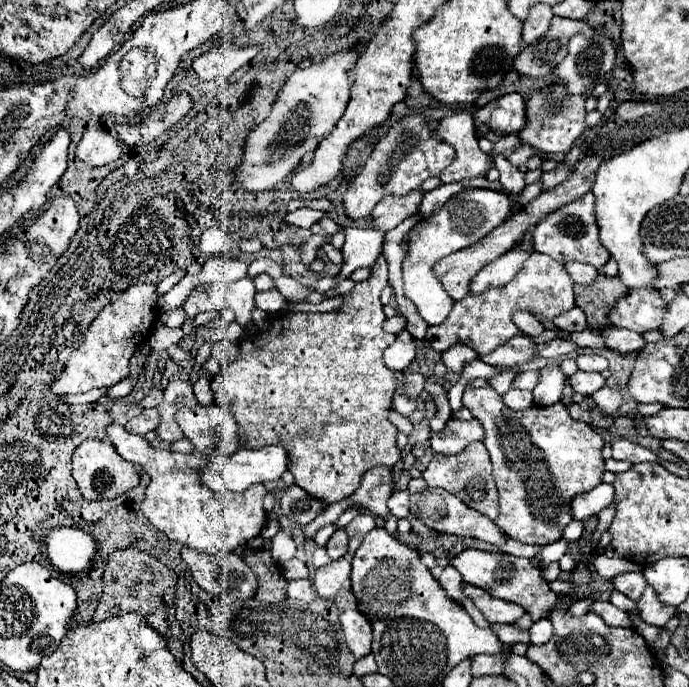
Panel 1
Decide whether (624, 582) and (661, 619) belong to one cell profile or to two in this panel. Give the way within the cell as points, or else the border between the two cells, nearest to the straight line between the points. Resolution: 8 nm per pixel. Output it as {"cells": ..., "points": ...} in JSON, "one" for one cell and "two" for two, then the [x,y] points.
{"cells":"two","points":[[637,602],[641,598],[641,595],[643,594],[643,591],[645,590],[645,587],[648,584]]}

